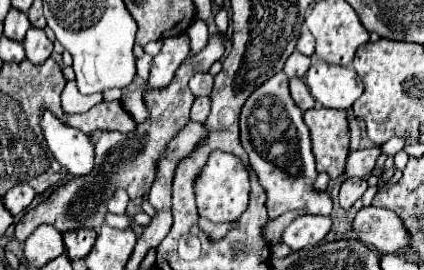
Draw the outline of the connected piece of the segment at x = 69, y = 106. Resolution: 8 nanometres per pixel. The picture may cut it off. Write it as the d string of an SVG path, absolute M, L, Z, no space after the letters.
M68 81L62 91L62 109L66 113L86 113L90 107L102 101L102 93L82 95L76 87L76 81Z

